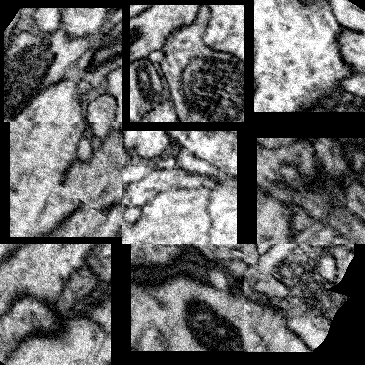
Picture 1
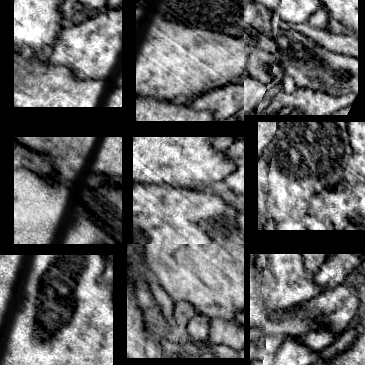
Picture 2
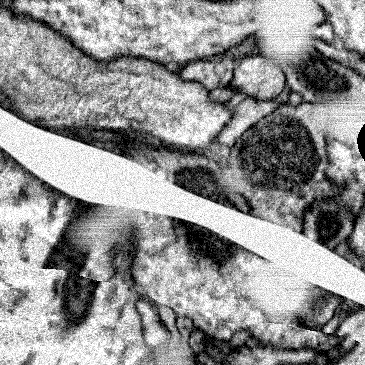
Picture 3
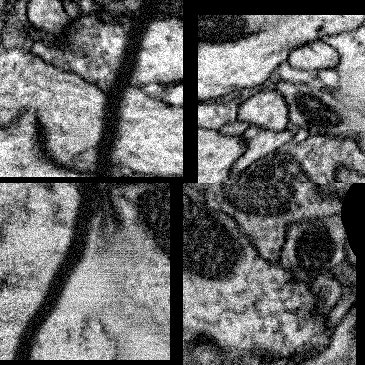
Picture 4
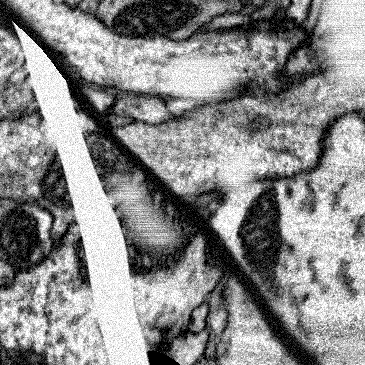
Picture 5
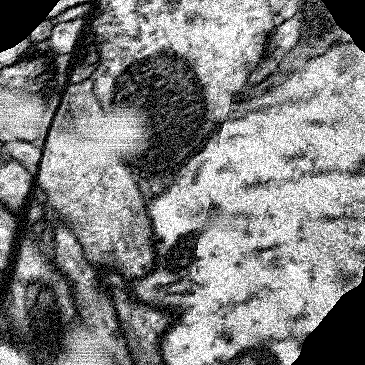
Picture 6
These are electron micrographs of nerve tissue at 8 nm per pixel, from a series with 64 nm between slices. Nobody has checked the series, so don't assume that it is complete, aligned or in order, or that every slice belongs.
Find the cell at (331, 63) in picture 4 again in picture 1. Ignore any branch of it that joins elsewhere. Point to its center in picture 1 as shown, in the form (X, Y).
(82, 15)

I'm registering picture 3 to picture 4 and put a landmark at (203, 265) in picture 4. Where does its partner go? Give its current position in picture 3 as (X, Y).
(219, 265)

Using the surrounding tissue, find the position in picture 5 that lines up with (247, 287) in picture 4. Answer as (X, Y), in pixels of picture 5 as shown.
(78, 285)

